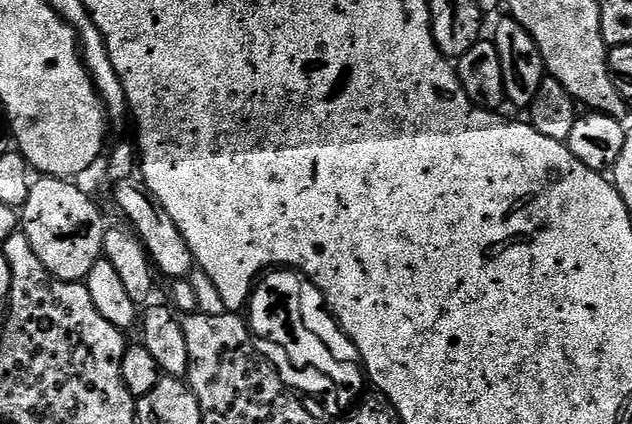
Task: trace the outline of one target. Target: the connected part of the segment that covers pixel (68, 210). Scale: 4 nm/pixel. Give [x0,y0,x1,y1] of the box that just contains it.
[19,178,107,283]

